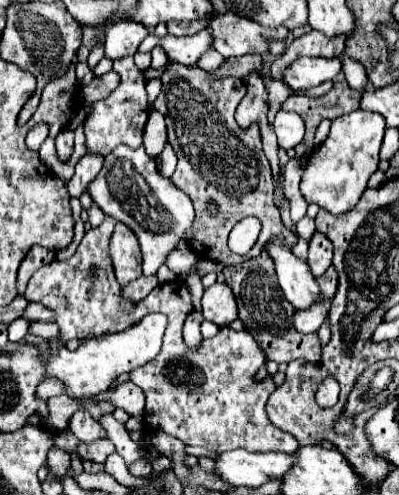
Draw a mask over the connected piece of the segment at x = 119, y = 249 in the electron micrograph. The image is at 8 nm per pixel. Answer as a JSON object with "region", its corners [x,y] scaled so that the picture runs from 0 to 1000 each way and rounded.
{"region":[[[291,451],[286,459],[276,483],[276,519],[301,576],[316,576],[356,556],[356,507],[346,499],[346,483],[311,451]]]}

